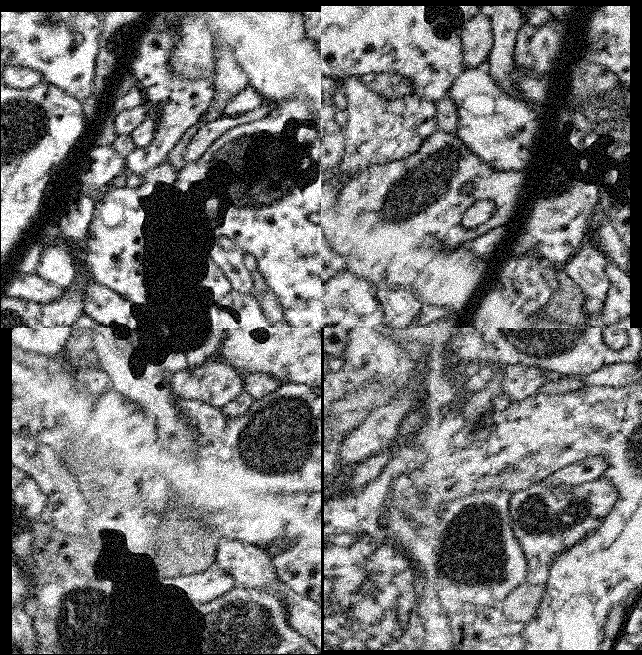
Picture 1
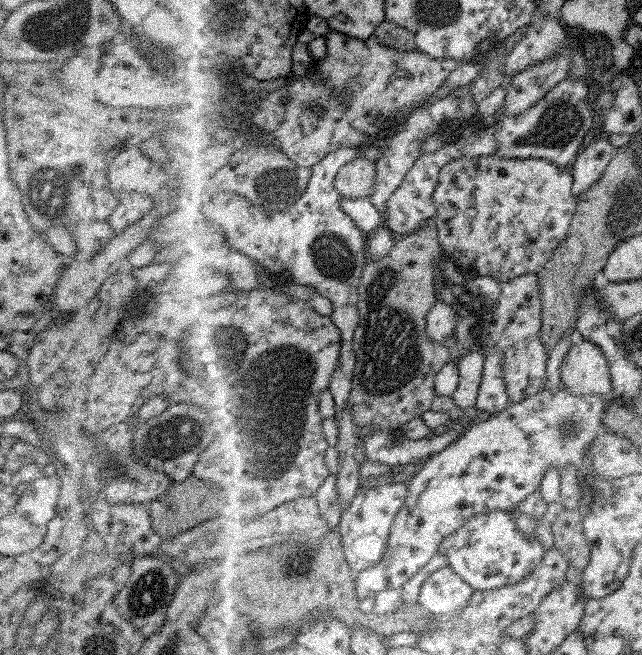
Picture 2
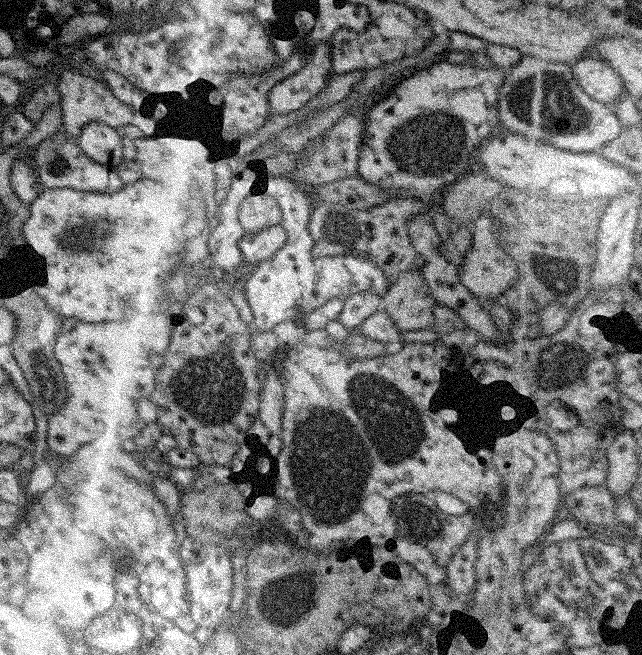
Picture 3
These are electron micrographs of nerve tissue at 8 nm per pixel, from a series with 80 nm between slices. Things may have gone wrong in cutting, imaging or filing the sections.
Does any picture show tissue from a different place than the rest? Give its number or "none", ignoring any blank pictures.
none

